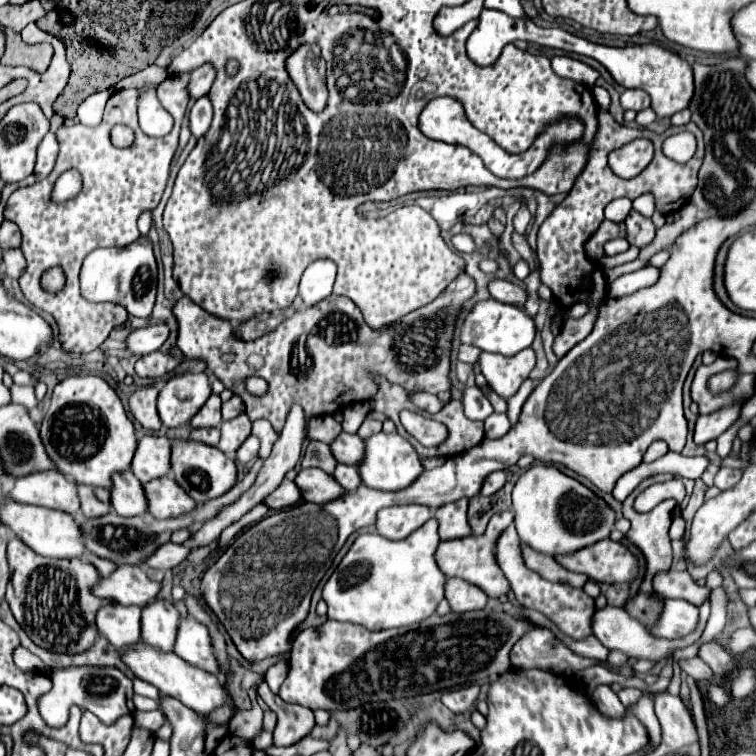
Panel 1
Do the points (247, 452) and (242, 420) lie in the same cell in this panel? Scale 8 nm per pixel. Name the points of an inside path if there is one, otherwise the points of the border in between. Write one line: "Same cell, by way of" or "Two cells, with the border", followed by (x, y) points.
Two cells, with the border (234, 458), (237, 449), (244, 443), (244, 440), (247, 437), (250, 437), (251, 434)

